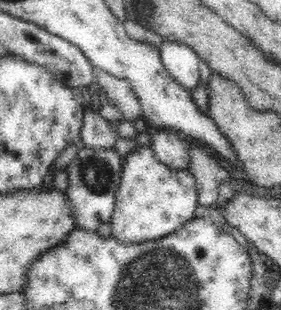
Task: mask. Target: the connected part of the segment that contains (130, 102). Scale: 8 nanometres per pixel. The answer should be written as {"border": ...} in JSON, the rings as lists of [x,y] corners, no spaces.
{"border":[[[96,70],[95,83],[104,89],[107,99],[119,113],[123,114],[125,120],[135,121],[141,118],[141,106],[137,96],[133,93],[127,81],[113,77],[103,70]]]}

